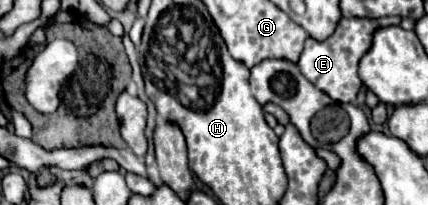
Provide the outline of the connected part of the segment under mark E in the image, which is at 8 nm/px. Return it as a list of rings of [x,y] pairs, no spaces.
[[[389,16],[389,18],[377,18],[377,20],[367,20],[367,18],[343,18],[337,26],[337,30],[333,32],[333,36],[329,36],[323,42],[317,42],[313,38],[307,38],[305,42],[305,50],[299,58],[299,68],[301,74],[321,92],[325,92],[331,100],[337,102],[351,102],[355,104],[355,96],[361,88],[361,80],[357,76],[357,64],[361,60],[361,56],[369,50],[371,46],[371,38],[373,32],[381,26],[391,26],[391,24],[401,24],[401,16]]]

